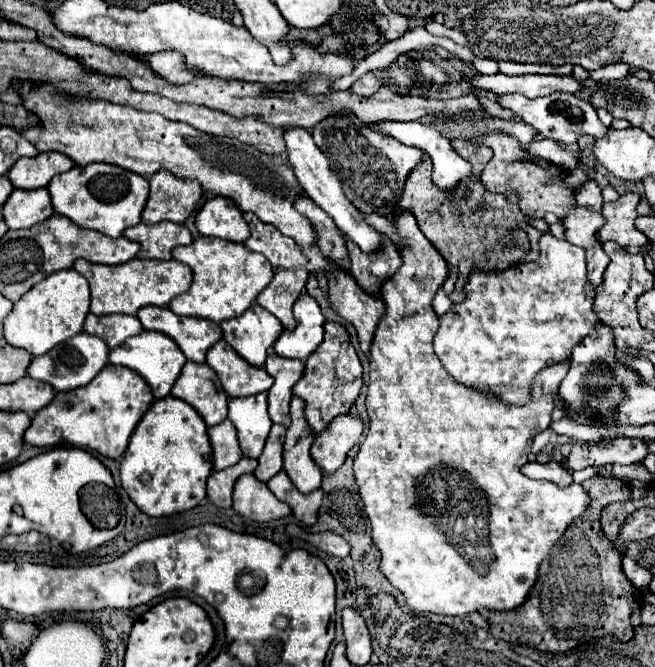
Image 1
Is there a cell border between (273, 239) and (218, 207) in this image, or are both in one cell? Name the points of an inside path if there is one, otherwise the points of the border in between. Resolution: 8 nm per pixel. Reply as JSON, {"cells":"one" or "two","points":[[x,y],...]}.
{"cells":"two","points":[[243,213],[246,222],[249,224],[250,229],[250,237],[243,243]]}

